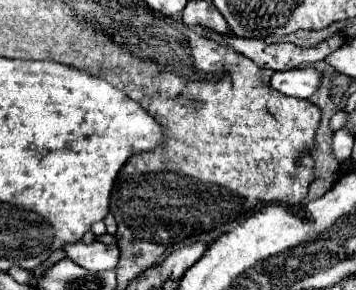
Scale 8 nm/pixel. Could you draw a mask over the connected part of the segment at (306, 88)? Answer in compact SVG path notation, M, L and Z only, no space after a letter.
M313 67L279 71L279 73L273 73L273 77L271 77L271 85L279 93L299 97L299 99L311 97L317 91L319 81L321 81L321 73Z

